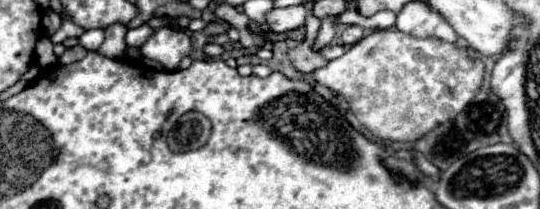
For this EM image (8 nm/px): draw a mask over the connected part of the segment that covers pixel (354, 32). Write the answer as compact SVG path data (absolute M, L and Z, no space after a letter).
M346 26L344 32L342 32L342 36L340 36L342 44L346 44L346 46L356 44L360 38L364 38L364 30L360 26Z

